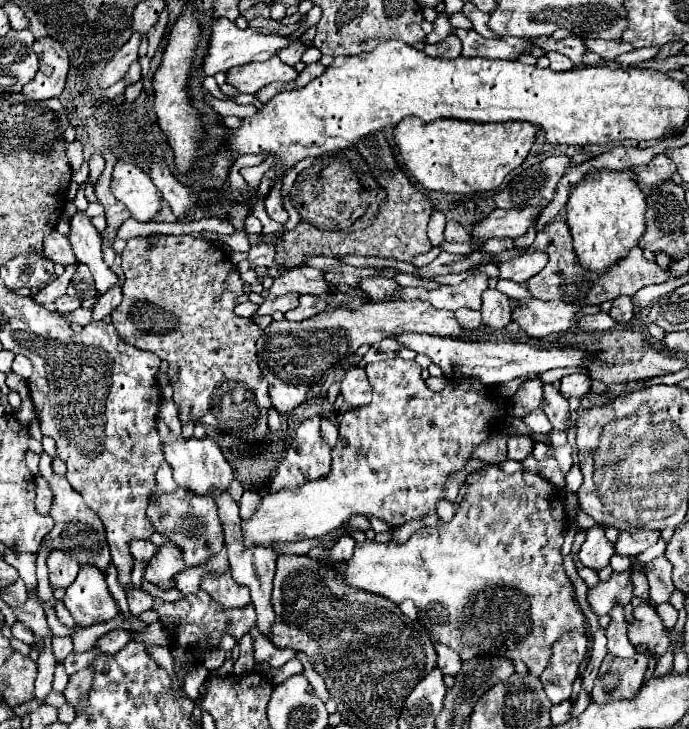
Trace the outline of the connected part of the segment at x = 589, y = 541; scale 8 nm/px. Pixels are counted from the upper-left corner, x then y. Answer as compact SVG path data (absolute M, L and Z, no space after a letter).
M594 525L586 531L586 541L580 547L580 561L584 567L600 571L610 563L614 555L614 545L606 539L606 529L602 525Z

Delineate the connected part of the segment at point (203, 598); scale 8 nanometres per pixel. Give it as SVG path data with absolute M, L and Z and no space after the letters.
M198 591L196 595L186 595L184 599L174 601L174 603L166 603L162 599L156 599L154 609L158 611L160 621L164 623L164 627L172 635L172 639L176 639L176 643L172 645L172 655L174 655L174 663L176 663L176 671L178 671L180 679L184 679L184 671L180 665L182 663L188 663L188 665L200 663L204 651L208 647L218 647L220 637L224 633L230 633L232 637L242 637L252 627L256 627L256 613L254 613L252 603L248 607L228 611L226 607L220 607L220 603L216 603L204 591Z

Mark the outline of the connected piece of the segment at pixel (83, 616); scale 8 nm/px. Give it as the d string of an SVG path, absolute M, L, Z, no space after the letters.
M80 567L76 581L66 589L62 601L74 621L82 627L110 621L120 613L104 581L104 573L96 571L96 567Z

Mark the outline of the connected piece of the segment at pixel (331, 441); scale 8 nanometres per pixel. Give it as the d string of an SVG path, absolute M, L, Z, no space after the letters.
M324 419L322 421L322 435L328 439L328 445L334 447L336 439L338 439L338 427L330 419Z

